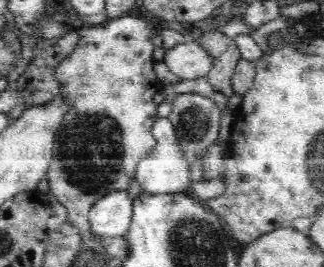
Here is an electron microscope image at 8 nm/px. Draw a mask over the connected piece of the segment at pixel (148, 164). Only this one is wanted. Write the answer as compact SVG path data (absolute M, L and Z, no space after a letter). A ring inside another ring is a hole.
M168 117L157 118L151 127L155 145L140 159L136 167L136 180L141 186L141 193L145 194L175 194L190 193L191 171L184 165L180 157L180 147L176 143L176 129Z

